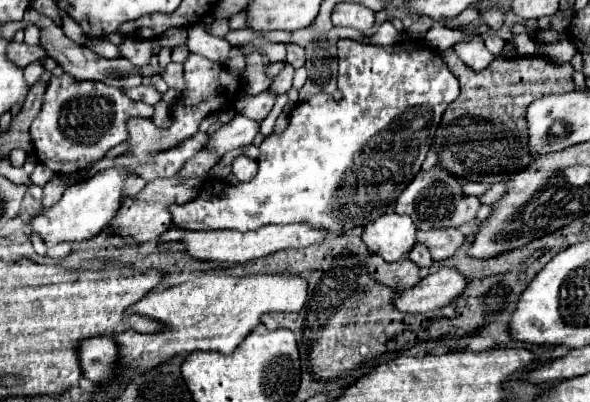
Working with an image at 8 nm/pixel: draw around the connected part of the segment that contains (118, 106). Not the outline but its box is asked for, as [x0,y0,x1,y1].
[30,76,154,176]

